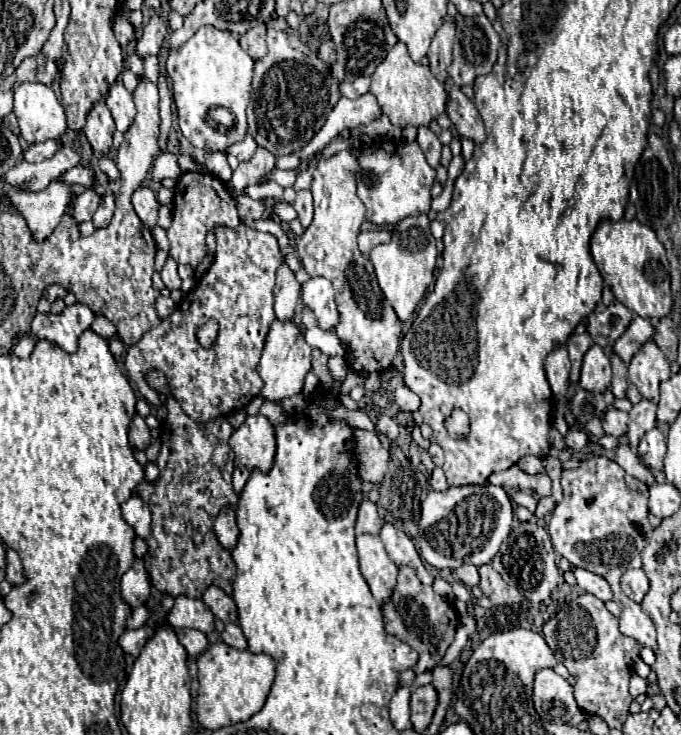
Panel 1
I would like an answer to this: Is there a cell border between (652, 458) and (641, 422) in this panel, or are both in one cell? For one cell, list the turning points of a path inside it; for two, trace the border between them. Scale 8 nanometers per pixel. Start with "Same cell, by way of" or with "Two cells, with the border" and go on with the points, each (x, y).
Two cells, with the border (636, 453), (641, 438), (649, 430), (652, 430), (656, 427)

